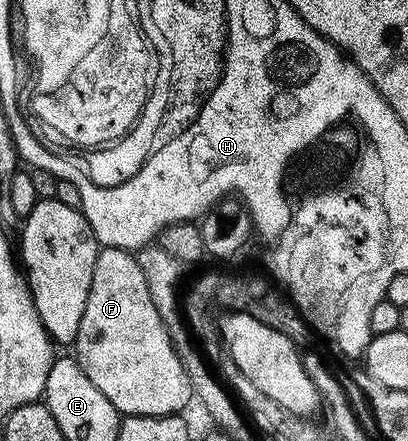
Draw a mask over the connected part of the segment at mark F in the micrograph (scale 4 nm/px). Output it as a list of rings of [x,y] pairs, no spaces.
[[[104,247],[96,252],[94,281],[74,350],[82,373],[102,389],[121,416],[174,415],[183,412],[188,399],[193,398],[180,352],[172,344],[162,317],[158,317],[154,301],[150,301],[146,277],[138,269],[135,254],[122,247]]]

